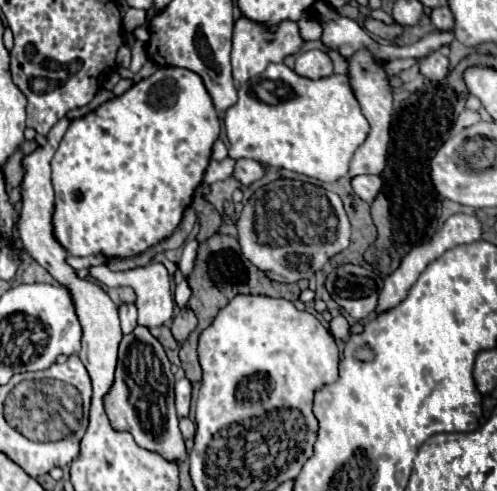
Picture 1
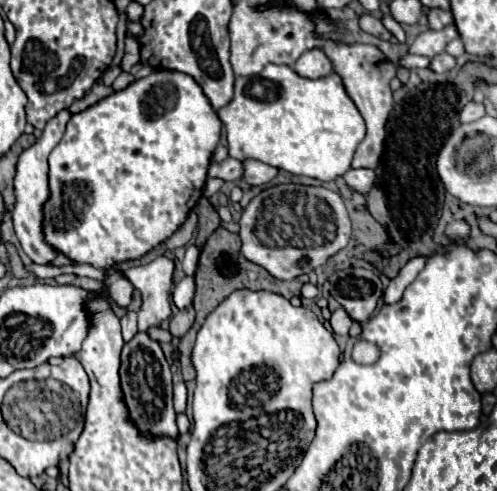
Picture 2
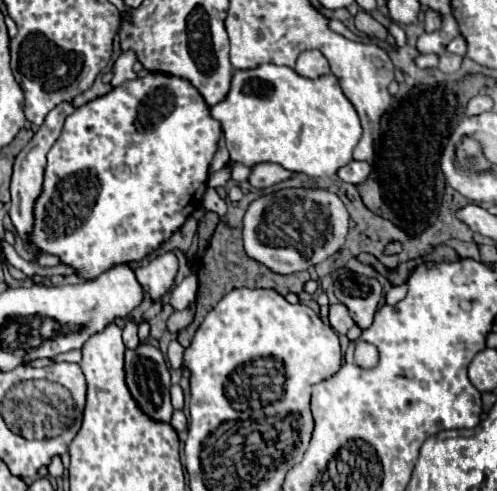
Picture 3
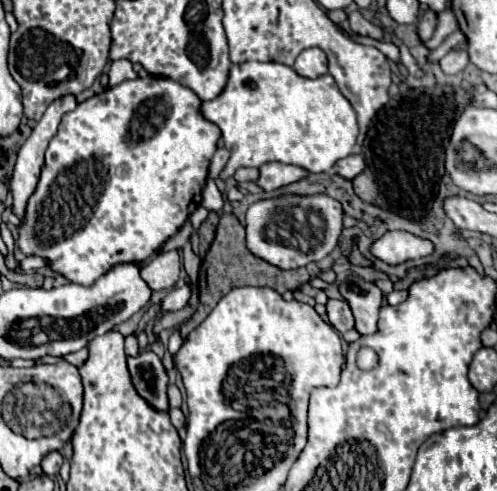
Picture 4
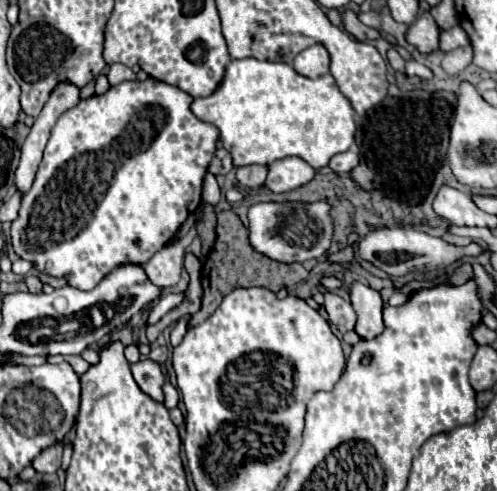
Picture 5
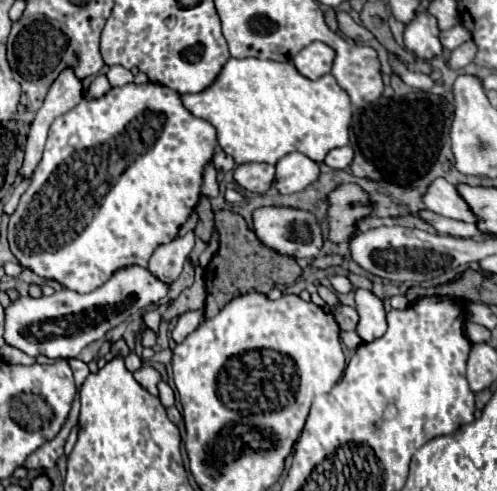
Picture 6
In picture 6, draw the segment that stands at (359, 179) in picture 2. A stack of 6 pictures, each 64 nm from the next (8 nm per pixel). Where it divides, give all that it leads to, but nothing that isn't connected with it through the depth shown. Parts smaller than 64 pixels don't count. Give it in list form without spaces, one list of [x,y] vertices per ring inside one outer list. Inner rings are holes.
[[[342,146],[342,148],[334,148],[326,154],[324,158],[324,164],[330,166],[330,168],[348,168],[350,162],[352,162],[352,156],[354,156],[354,150],[350,146]]]

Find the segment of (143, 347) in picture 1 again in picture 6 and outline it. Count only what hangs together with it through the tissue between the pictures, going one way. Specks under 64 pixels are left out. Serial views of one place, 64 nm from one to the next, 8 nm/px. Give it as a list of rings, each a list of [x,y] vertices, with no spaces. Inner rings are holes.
[[[142,366],[138,372],[134,372],[134,378],[136,378],[136,382],[138,382],[142,388],[146,388],[148,392],[152,392],[154,396],[158,394],[156,384],[160,382],[160,374],[158,374],[154,368],[150,368],[150,366]]]

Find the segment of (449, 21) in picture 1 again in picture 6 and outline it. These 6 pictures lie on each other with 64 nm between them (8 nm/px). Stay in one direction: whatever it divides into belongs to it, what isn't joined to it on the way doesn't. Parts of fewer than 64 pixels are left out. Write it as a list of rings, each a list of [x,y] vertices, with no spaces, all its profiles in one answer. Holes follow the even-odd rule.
[[[418,12],[412,22],[406,24],[404,30],[404,46],[410,50],[416,58],[422,60],[434,60],[442,56],[442,44],[438,40],[440,28],[432,14]]]

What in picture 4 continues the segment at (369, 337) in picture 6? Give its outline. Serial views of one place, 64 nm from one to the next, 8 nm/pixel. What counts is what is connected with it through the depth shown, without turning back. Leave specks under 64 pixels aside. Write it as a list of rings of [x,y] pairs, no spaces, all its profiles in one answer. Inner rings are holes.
[[[348,276],[340,284],[340,294],[350,304],[356,318],[356,330],[362,336],[374,334],[378,330],[378,312],[382,304],[382,292],[376,284]]]

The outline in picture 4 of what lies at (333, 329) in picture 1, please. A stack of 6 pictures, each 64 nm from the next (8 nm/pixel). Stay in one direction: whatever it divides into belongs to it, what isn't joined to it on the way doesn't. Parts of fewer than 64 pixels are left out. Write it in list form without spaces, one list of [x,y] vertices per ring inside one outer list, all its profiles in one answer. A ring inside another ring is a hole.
[[[328,300],[326,310],[328,310],[330,324],[334,326],[336,332],[344,334],[344,332],[354,328],[354,314],[352,314],[346,300]]]

